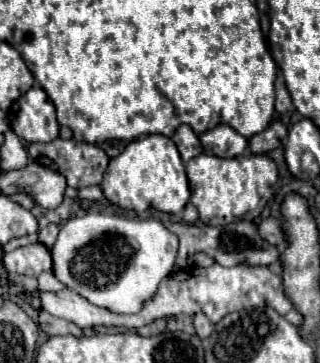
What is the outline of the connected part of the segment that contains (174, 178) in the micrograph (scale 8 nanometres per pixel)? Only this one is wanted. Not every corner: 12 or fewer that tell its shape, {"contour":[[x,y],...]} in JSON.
{"contour":[[171,138],[133,140],[109,160],[105,198],[177,214],[189,202]]}

